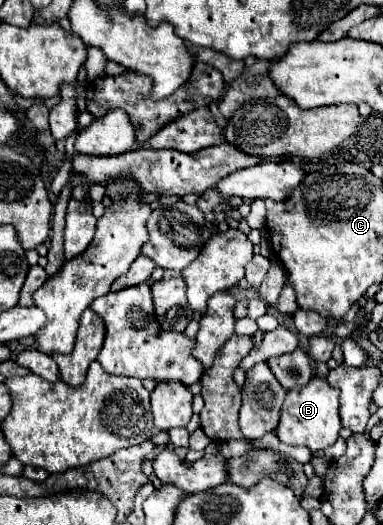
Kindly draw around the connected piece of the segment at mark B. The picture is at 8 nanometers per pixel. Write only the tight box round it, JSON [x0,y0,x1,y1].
[276,376,342,452]

